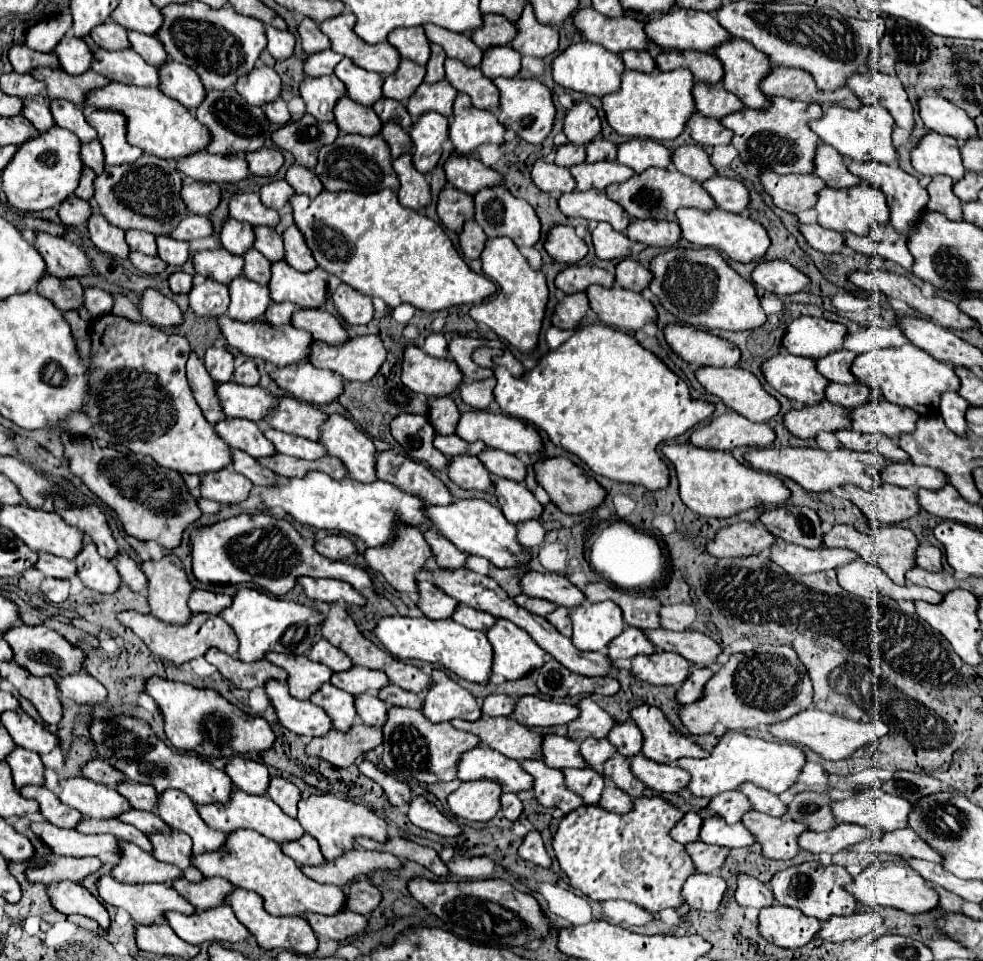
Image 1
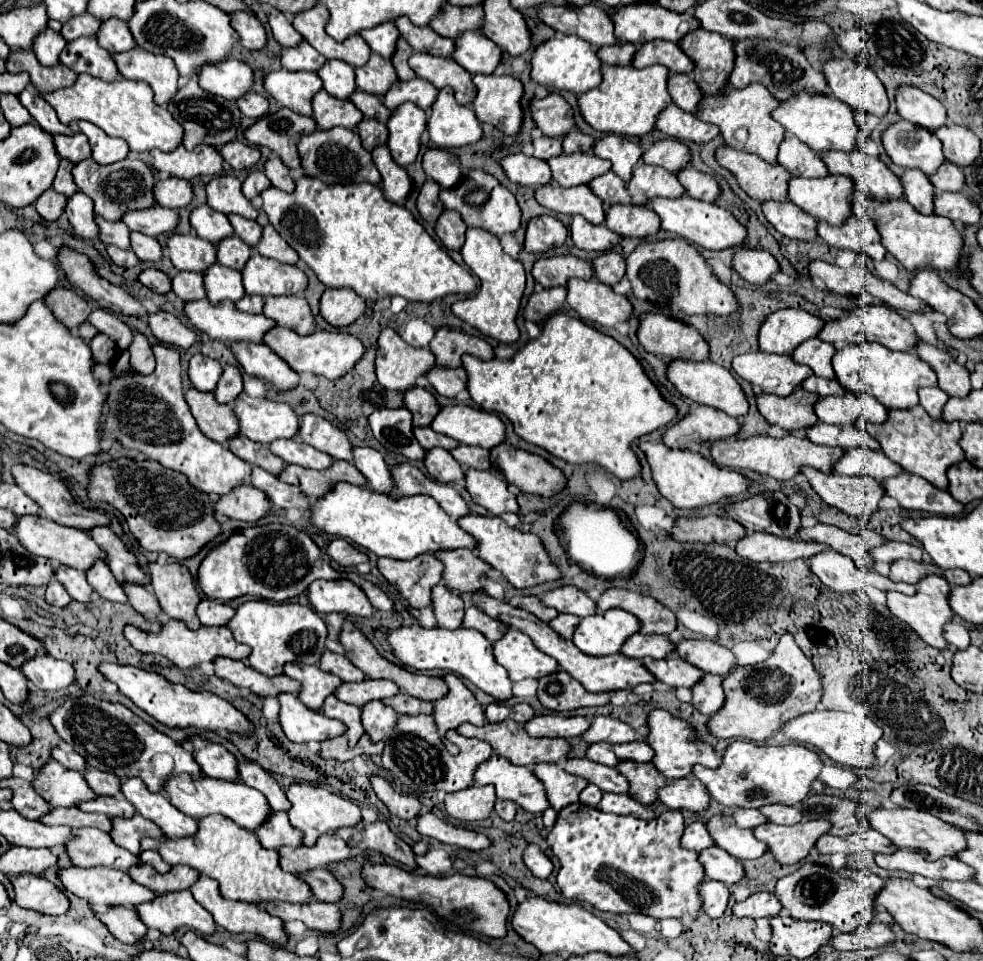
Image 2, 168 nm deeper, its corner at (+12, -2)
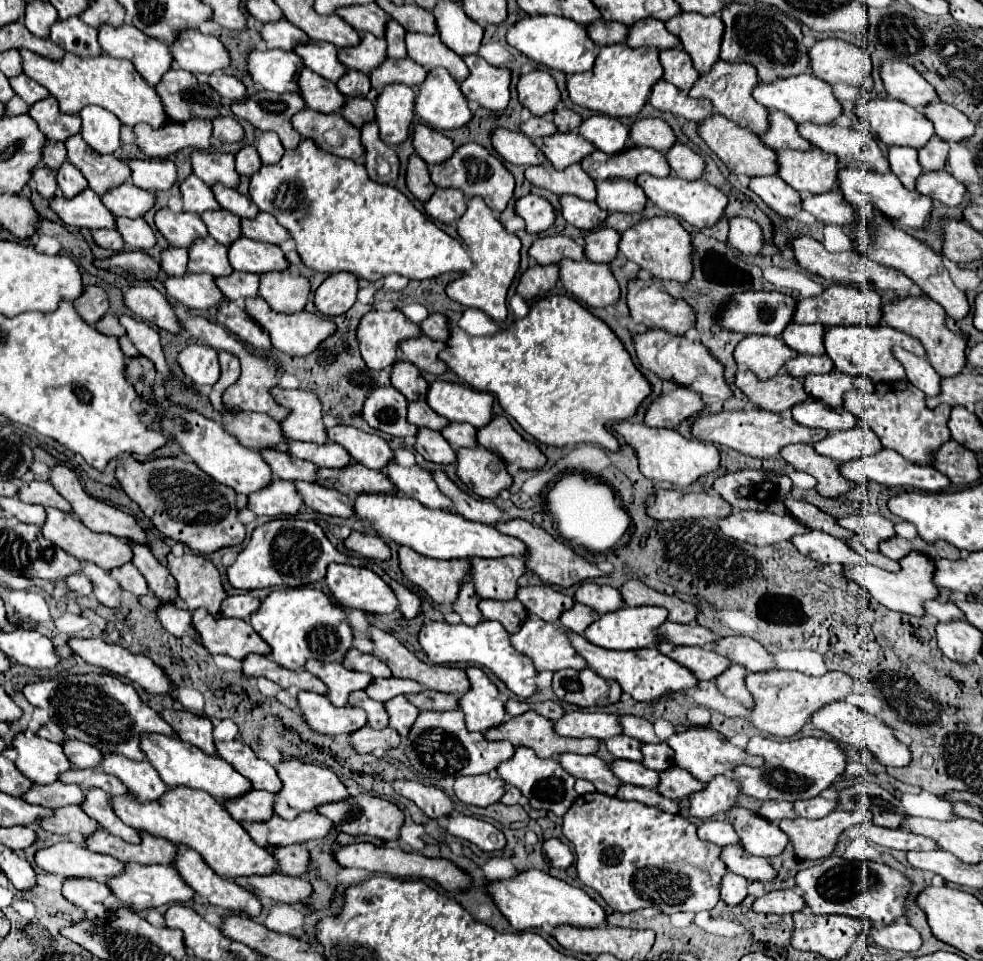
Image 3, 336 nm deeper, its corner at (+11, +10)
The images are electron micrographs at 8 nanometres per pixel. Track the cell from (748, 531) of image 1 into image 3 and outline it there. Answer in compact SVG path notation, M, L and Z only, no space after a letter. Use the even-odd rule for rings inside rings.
M677 488L655 492L655 500L647 506L647 514L655 520L681 518L723 518L731 514L731 506L713 492L683 492Z

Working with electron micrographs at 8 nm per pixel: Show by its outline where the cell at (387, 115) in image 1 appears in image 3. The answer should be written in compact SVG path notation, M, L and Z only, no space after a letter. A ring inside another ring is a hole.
M347 70L339 80L337 80L337 88L343 96L347 98L355 98L355 96L361 96L361 98L367 98L371 102L375 102L377 98L377 92L373 90L371 82L369 82L369 76L367 74L361 74L357 70Z

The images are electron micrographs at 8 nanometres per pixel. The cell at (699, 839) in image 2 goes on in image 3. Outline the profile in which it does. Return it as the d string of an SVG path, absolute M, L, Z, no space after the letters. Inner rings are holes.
M709 818L709 822L703 822L697 832L703 840L709 840L717 846L739 844L739 836L733 830L733 826L727 820L721 820L721 818Z

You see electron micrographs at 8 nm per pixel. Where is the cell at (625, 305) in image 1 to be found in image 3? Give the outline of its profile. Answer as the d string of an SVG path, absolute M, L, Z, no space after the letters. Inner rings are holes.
M565 258L559 262L559 278L565 290L587 306L605 308L619 298L619 284L607 264Z

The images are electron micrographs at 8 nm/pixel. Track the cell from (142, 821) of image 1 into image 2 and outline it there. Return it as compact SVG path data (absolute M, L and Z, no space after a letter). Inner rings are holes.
M102 796L92 802L82 802L80 810L106 814L110 818L132 818L136 814L136 808L126 798L102 798Z

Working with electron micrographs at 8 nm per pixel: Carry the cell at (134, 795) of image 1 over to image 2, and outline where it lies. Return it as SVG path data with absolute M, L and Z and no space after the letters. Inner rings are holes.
M88 768L84 772L84 778L88 782L88 786L98 794L98 796L118 796L120 794L120 778L116 778L116 774L108 774L108 772L98 772Z

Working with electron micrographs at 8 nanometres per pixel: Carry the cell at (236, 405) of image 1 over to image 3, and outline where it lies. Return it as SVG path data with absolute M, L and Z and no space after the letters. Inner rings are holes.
M273 388L271 394L281 406L291 410L291 416L285 418L285 422L281 422L281 428L285 430L287 438L315 444L329 442L323 424L323 406L317 394L307 390L285 388Z

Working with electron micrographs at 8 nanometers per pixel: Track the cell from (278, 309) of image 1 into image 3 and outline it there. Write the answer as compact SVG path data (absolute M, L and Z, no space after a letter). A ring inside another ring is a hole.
M233 270L229 276L215 278L217 288L227 300L239 300L239 298L249 298L257 296L257 286L259 286L259 276L251 272L239 272Z

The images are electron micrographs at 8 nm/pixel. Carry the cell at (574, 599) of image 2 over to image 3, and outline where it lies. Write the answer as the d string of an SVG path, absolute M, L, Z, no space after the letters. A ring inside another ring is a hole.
M593 582L579 586L575 600L597 610L597 612L601 612L601 614L615 612L615 610L623 608L623 604L625 604L619 590L615 590L611 586L599 586L599 584L593 584Z

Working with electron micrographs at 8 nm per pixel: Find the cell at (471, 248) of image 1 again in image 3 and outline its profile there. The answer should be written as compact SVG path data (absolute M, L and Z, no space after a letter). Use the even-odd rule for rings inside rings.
M437 188L429 202L423 204L425 212L443 224L455 224L465 210L465 196L457 188Z

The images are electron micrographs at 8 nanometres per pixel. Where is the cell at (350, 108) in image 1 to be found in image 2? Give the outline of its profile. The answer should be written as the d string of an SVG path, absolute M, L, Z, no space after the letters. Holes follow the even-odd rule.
M320 90L314 96L312 108L314 108L314 120L316 120L318 128L324 128L324 130L330 130L334 126L354 130L358 126L358 122L362 122L362 118L364 118L350 100L332 98L326 90Z

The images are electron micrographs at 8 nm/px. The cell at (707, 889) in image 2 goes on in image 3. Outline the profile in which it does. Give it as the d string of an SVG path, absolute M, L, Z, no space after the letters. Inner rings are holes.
M727 872L723 878L723 884L721 884L721 900L727 902L729 906L741 904L747 898L747 886L749 886L749 880L745 880L733 872Z

